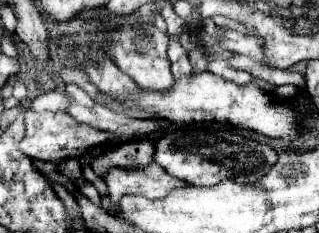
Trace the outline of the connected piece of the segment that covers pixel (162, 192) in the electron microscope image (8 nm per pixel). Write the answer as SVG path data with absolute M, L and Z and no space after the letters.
M152 162L148 166L142 166L142 168L116 168L116 166L112 166L102 176L102 180L106 182L108 194L113 201L113 207L109 210L110 214L114 213L120 196L124 192L142 194L142 196L154 200L154 198L166 196L176 186L184 186L182 180L168 176L168 172L164 172L164 168L160 168L158 164L152 164Z

